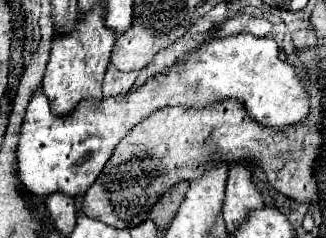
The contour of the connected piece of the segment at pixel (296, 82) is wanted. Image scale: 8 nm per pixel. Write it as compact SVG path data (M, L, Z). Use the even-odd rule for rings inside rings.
M251 34L213 38L187 54L177 66L145 82L139 90L101 102L85 100L69 116L51 114L49 100L39 88L29 100L19 132L17 176L27 192L37 198L47 198L55 192L67 196L85 194L119 140L153 110L179 104L203 108L225 98L239 98L251 118L265 126L297 124L309 116L305 82L295 72L295 66L279 60L279 46L273 38L255 38Z

